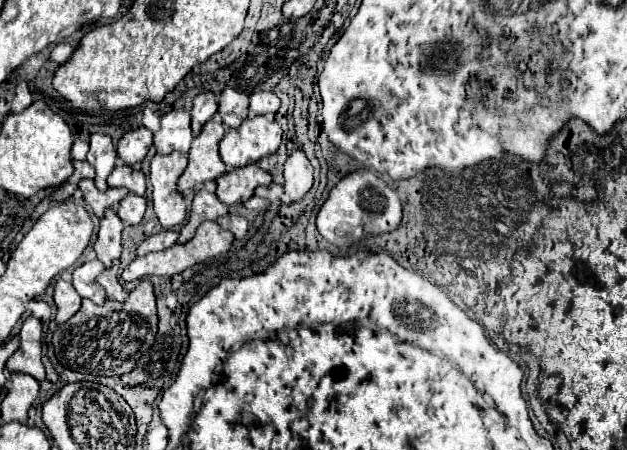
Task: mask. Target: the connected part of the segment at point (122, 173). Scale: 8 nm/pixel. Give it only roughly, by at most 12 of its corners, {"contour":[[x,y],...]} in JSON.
{"contour":[[118,165],[108,177],[110,187],[126,187],[144,195],[146,179],[140,169]]}

